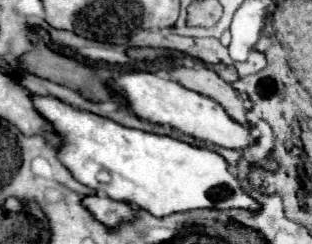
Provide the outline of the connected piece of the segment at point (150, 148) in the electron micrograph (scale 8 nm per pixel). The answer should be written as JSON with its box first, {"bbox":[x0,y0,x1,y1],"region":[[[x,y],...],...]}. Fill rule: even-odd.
{"bbox":[33,94,261,218],"region":[[[35,94],[33,104],[57,132],[53,142],[61,144],[59,160],[79,182],[107,194],[113,200],[127,200],[157,218],[167,218],[177,212],[199,208],[243,208],[249,212],[261,210],[261,204],[243,190],[239,178],[229,170],[227,160],[213,150],[197,148],[171,136],[125,128],[97,114],[75,110],[73,106],[53,96]],[[101,170],[107,170],[111,174],[109,184],[101,184],[97,180],[97,174]]]}

